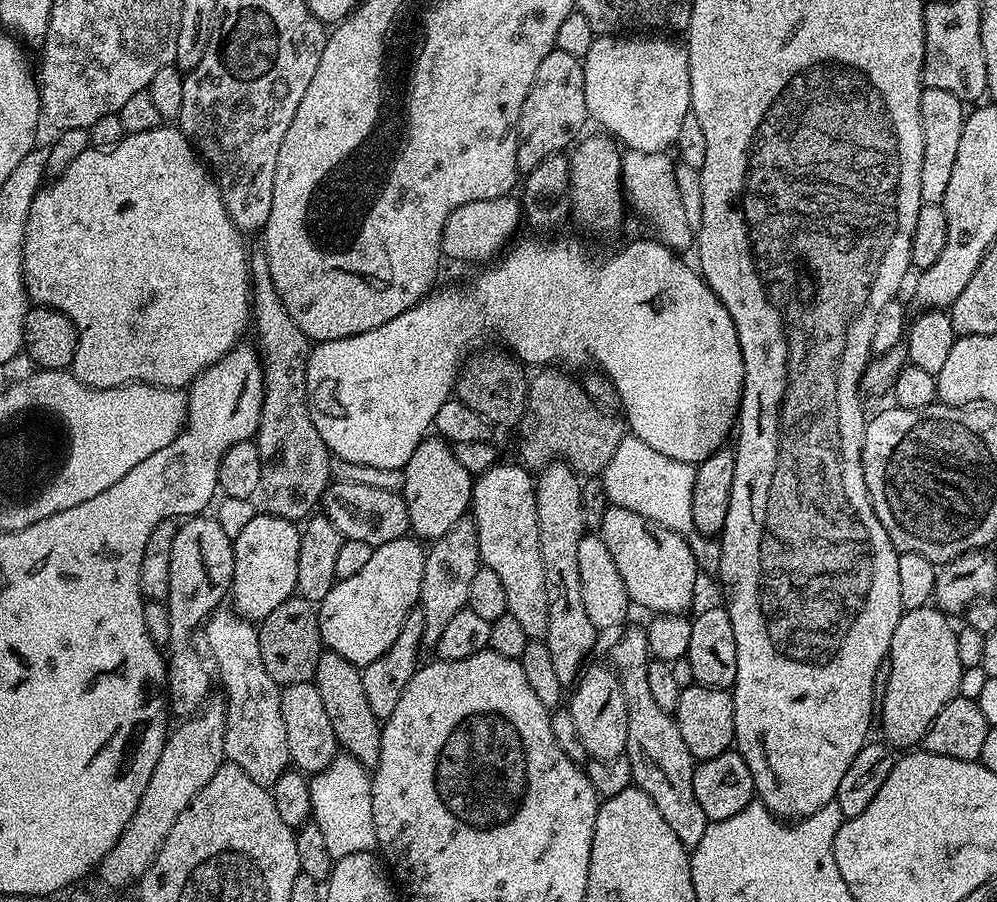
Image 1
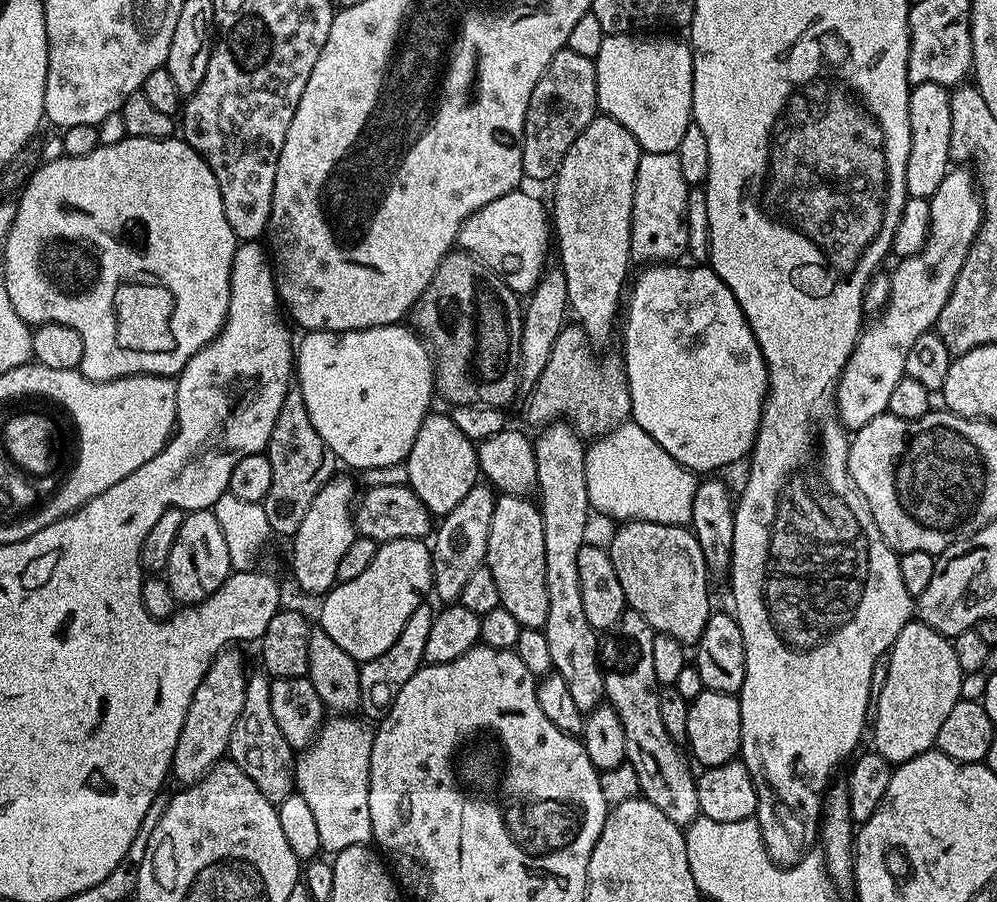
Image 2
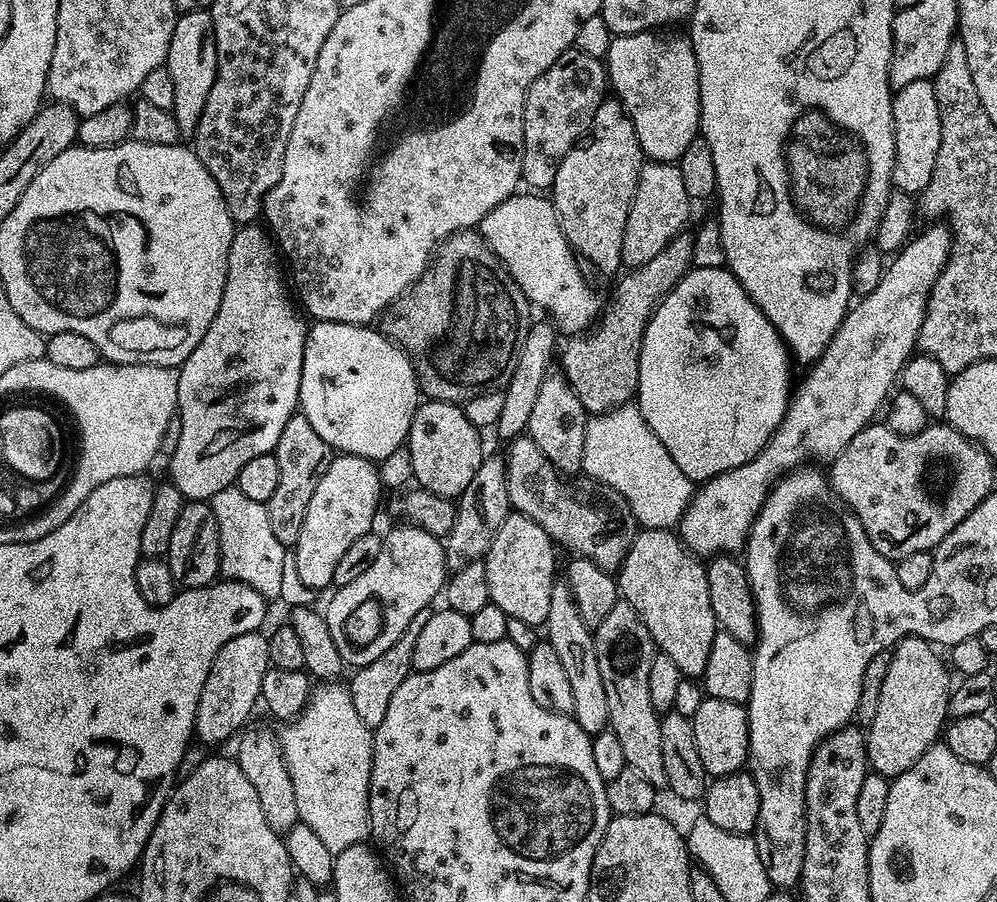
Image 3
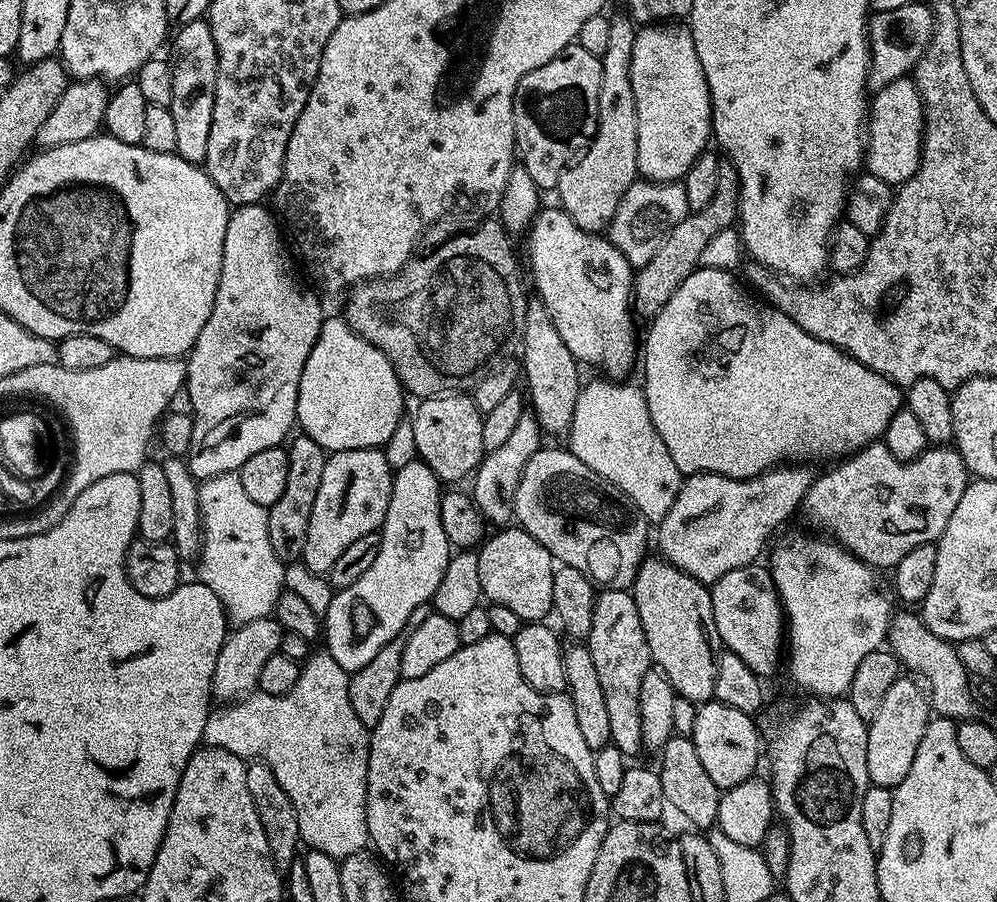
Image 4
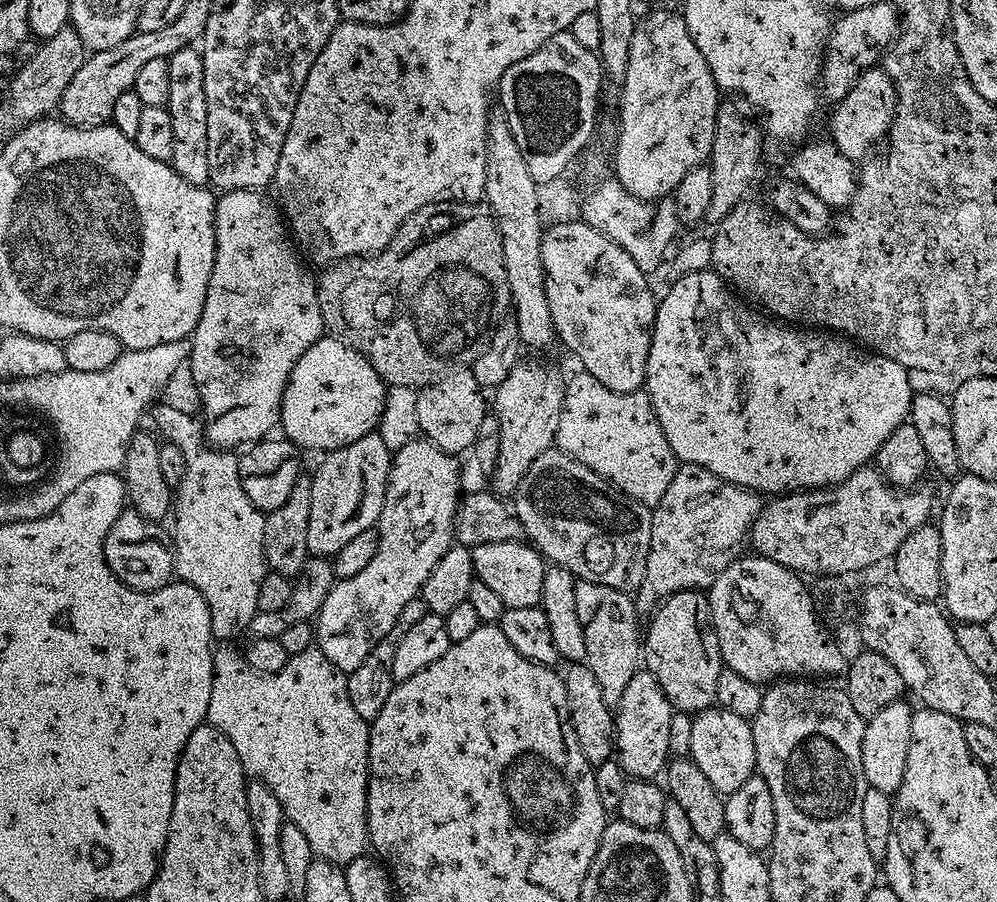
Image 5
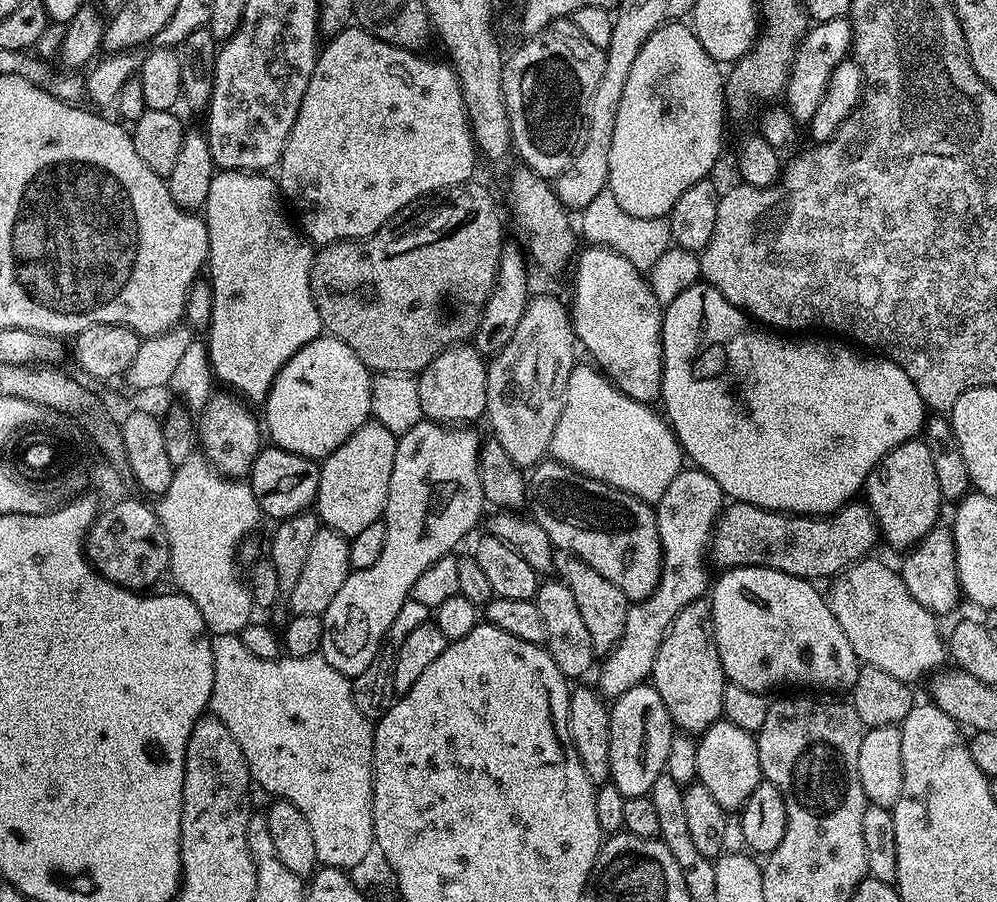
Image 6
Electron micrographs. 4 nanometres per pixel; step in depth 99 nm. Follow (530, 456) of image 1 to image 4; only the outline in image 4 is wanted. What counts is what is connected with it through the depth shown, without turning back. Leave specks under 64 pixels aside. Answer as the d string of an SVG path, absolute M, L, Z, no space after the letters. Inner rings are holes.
M721 162L718 166L718 187L714 189L714 198L710 198L707 206L702 206L702 210L692 212L664 240L662 246L658 246L658 251L654 253L654 258L646 262L646 266L638 269L634 276L632 286L632 298L634 301L634 312L637 317L645 316L651 318L657 316L670 302L674 290L690 278L690 274L700 267L702 250L710 242L710 238L715 238L717 234L722 234L722 230L733 227L737 223L740 215L740 179L731 163Z

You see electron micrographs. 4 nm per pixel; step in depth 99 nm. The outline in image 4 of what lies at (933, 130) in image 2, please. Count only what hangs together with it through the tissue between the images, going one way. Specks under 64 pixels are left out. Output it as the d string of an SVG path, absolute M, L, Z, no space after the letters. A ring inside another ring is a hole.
M911 75L898 78L881 92L875 93L870 104L870 119L866 124L866 132L870 137L866 144L867 175L882 178L882 182L893 186L903 186L910 178L914 178L920 165L920 151L924 148L924 103Z

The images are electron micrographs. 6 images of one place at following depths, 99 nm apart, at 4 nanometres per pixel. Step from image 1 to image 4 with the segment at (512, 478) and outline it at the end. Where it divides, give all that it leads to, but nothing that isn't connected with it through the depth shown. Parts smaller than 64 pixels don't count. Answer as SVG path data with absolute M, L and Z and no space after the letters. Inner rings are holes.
M504 526L479 545L478 578L482 582L485 601L514 610L521 622L540 622L552 612L554 574L556 568L550 550L538 542L526 529Z

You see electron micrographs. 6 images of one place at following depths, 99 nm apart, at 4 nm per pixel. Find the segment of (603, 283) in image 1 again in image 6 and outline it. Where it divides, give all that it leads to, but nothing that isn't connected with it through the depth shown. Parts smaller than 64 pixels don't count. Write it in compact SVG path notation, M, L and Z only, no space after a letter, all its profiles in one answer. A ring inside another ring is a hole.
M697 282L692 284L686 290L682 290L682 294L678 294L678 298L674 298L663 309L664 321L662 322L662 354L664 355L664 365L662 366L662 378L660 379L660 400L663 415L666 417L668 425L671 426L672 432L676 435L676 441L680 443L681 449L689 461L695 467L701 468L706 474L710 474L710 478L714 478L714 482L718 482L718 486L724 491L725 497L731 498L733 501L742 504L753 504L759 508L769 508L771 512L783 512L785 514L799 514L802 516L827 516L829 512L837 512L839 508L844 507L853 499L852 496L863 489L864 484L868 481L868 476L874 470L874 466L880 459L886 455L890 450L894 450L902 442L907 440L915 440L921 435L926 419L926 405L924 400L918 394L918 390L914 386L914 382L910 382L910 378L906 374L906 370L900 365L893 362L893 360L885 358L880 354L865 354L863 351L857 350L855 347L849 346L847 343L841 342L836 338L828 338L832 340L787 340L787 335L777 334L772 330L765 330L763 327L757 326L750 319L747 312L743 312L740 308L735 308L730 302L726 302L726 298L722 298L722 294L718 294L718 290L714 290L708 284ZM327 334L320 335L316 340L311 340L291 356L278 370L274 382L270 386L268 396L262 401L262 424L266 429L273 445L287 452L304 456L307 460L323 461L329 456L358 426L369 423L372 414L372 377L373 373L364 365L342 341Z

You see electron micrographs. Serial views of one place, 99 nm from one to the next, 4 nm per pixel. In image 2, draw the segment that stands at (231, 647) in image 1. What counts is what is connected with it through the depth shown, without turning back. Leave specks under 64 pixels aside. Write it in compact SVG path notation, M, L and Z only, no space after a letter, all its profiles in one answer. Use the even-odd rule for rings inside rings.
M249 675L246 682L246 698L242 701L242 714L238 714L238 722L234 722L234 734L230 734L227 755L231 763L239 766L262 790L262 795L271 804L279 806L290 795L296 786L296 766L294 749L286 738L282 738L282 730L278 730L278 722L274 722L274 710L270 706L270 680L267 675Z

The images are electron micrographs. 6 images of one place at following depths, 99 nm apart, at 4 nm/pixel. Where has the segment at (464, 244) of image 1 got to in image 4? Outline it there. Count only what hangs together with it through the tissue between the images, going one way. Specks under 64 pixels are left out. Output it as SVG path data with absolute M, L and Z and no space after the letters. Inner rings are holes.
M559 206L541 207L540 211L536 213L536 218L532 222L531 228L526 233L528 239L528 264L532 267L532 280L536 283L535 295L546 306L546 310L550 310L550 318L554 322L554 330L558 330L558 335L562 337L562 342L566 342L566 346L570 349L570 354L574 354L574 358L581 365L593 364L596 368L601 368L605 377L611 378L613 381L620 382L632 372L632 367L637 367L638 364L638 336L636 340L636 324L634 319L634 301L632 298L632 286L634 283L634 269L631 264L626 262L624 255L613 246L611 240L605 238L603 235L587 232L582 230L574 223L563 208Z

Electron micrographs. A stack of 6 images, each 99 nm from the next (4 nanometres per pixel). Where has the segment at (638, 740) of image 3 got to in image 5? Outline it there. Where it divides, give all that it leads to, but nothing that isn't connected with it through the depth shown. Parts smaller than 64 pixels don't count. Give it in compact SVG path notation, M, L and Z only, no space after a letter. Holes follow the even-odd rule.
M589 580L576 581L574 599L578 606L578 622L582 622L582 635L586 638L586 658L583 663L588 665L594 679L598 681L606 706L615 709L626 685L630 683L630 678L634 678L642 664L642 618L636 613L635 599L627 592L619 592L610 586L602 586Z

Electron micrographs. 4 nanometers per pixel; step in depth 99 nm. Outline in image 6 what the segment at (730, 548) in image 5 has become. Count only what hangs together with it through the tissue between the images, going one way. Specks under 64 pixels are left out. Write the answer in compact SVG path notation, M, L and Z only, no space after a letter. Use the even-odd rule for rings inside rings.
M685 466L666 486L666 494L654 505L660 539L660 577L658 586L645 598L629 603L626 626L622 638L611 652L603 657L598 691L605 698L626 694L634 686L651 677L654 658L666 630L674 622L682 606L701 599L709 591L710 545L712 533L722 509L725 507L724 491L710 478L710 474L695 466Z

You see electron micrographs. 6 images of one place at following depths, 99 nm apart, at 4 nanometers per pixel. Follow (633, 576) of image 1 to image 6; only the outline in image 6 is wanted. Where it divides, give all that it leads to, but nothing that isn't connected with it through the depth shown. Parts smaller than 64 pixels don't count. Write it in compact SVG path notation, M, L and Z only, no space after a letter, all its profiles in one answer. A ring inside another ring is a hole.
M701 598L682 606L674 622L658 646L650 683L658 690L658 698L666 702L673 725L681 733L699 734L723 717L722 690L726 677L718 658L716 639L712 636L712 605Z

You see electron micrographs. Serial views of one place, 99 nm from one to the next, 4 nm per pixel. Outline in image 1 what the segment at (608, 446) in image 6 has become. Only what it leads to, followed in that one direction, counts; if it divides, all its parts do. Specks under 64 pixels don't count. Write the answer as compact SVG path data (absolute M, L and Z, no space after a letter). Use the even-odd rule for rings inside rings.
M628 434L618 450L614 450L614 458L610 458L604 467L602 479L609 505L617 504L626 510L634 510L650 522L688 534L694 529L694 514L690 514L690 494L694 494L695 473L693 465L666 458L666 454L658 454L658 450L646 446L642 438Z

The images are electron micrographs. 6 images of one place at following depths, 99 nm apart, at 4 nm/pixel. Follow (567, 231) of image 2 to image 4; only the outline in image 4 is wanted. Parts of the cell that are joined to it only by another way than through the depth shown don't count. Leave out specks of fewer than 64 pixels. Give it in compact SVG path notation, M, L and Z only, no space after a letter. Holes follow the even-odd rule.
M627 15L611 17L606 54L600 57L602 86L598 89L596 132L565 168L558 185L559 207L587 232L600 234L607 229L618 202L622 202L622 194L638 178L638 102L634 102L634 86L630 86L630 58L637 31L637 25Z

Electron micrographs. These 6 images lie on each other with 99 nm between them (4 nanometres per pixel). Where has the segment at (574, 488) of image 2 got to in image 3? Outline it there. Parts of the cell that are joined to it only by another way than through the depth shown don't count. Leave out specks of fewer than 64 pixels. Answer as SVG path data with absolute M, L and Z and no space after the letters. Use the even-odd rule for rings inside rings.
M549 374L538 391L526 434L538 446L538 450L546 454L557 472L576 474L581 471L584 463L586 424L589 419L589 413L584 411L578 394L574 394L574 390L568 385L568 379L563 374ZM557 582L550 590L550 614L546 614L543 627L548 631L546 642L554 646L574 693L574 710L570 715L588 736L597 736L608 728L610 705L606 698L606 686L602 686L602 670L598 670L596 637L593 629L582 622L582 614L578 614L578 606L574 606L567 583Z

